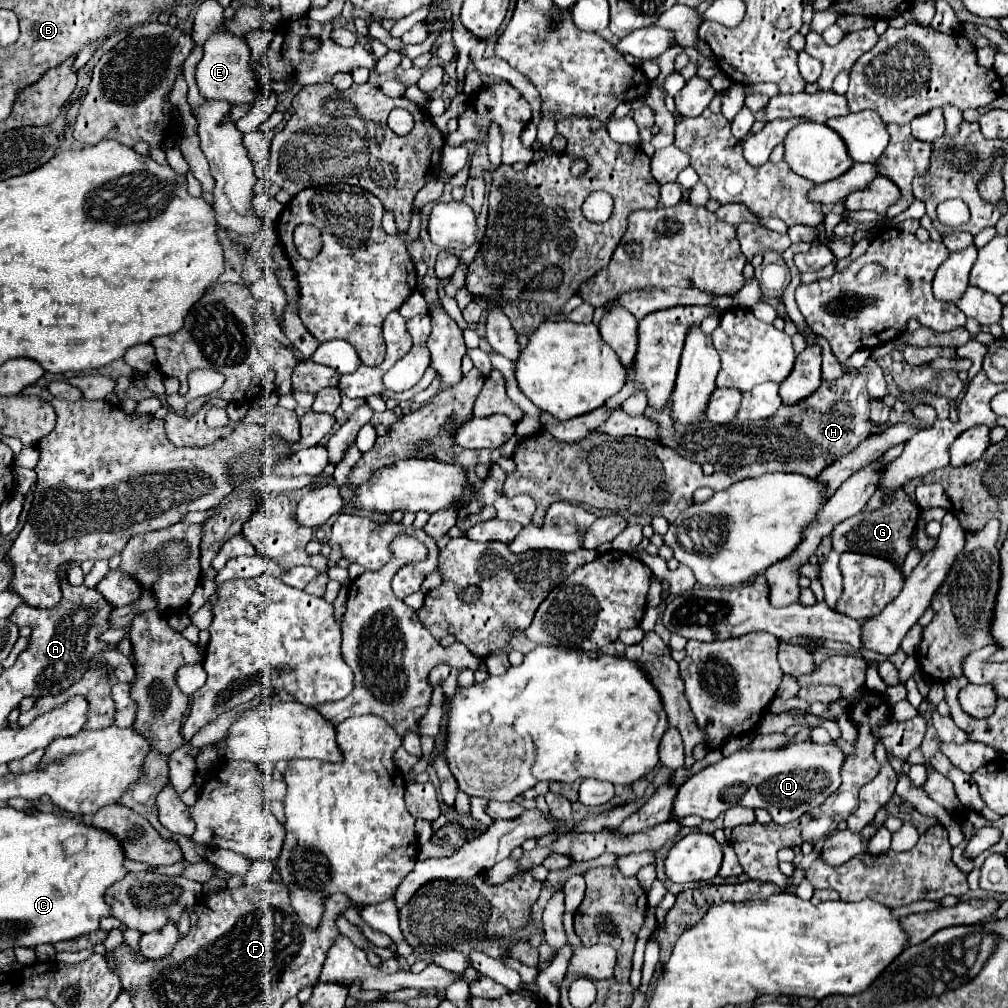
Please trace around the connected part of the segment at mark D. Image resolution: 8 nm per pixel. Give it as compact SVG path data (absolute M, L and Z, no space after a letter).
M792 744L784 750L746 752L738 750L718 764L710 764L692 778L688 778L674 796L672 818L686 818L690 814L714 820L720 812L740 804L748 808L766 808L776 824L792 822L792 818L820 806L840 786L840 764L844 754L836 744Z

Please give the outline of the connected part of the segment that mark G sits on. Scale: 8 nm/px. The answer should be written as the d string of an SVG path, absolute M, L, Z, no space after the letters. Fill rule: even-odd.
M904 490L896 492L892 504L888 508L882 508L880 512L868 512L868 514L856 514L844 522L840 522L832 532L832 548L842 552L860 552L860 554L874 554L894 560L896 564L902 564L906 554L910 552L908 538L916 528L918 520L918 506L914 506Z

